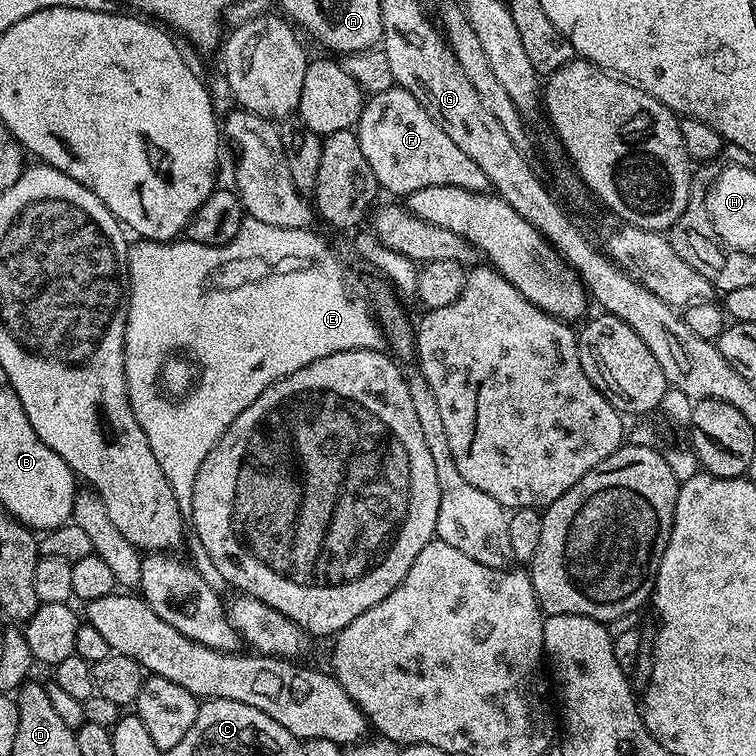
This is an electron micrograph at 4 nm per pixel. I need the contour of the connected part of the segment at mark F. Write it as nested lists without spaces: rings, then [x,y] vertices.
[[[399,86],[373,92],[364,101],[364,109],[354,129],[362,154],[374,170],[381,189],[407,194],[422,186],[458,186],[471,192],[487,192],[489,180],[482,169],[426,114],[422,102]]]

